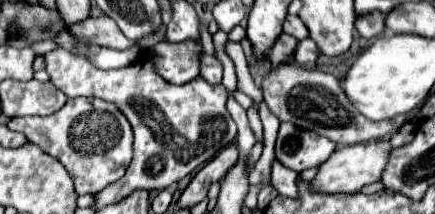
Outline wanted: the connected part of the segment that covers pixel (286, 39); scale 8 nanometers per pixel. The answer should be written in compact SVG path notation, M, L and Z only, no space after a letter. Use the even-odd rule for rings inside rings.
M282 33L282 35L278 37L278 41L274 41L274 45L272 45L270 53L268 53L268 59L270 59L274 65L288 61L290 55L292 55L292 51L296 49L296 43L298 43L298 41L296 41L292 35Z

